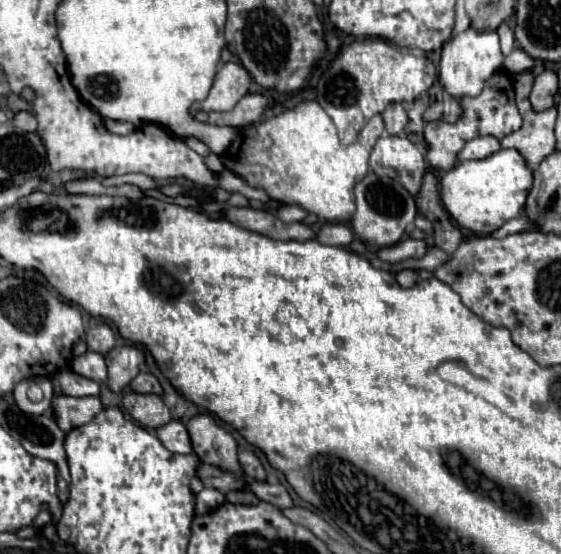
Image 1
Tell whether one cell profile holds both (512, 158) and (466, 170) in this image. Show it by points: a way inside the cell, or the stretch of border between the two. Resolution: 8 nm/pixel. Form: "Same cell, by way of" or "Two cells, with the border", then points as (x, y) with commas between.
Same cell, by way of (489, 167)

